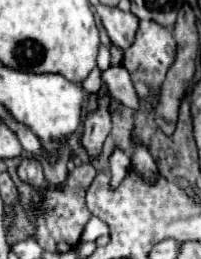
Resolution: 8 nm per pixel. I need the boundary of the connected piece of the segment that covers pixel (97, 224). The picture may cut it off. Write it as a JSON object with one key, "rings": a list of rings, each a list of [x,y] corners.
{"rings":[[[91,217],[91,219],[89,219],[89,223],[87,223],[87,225],[85,225],[85,229],[83,229],[81,239],[83,239],[83,241],[95,241],[97,237],[107,235],[107,233],[109,233],[107,223],[105,223],[105,221],[101,221],[101,219],[97,219],[97,217]]]}

